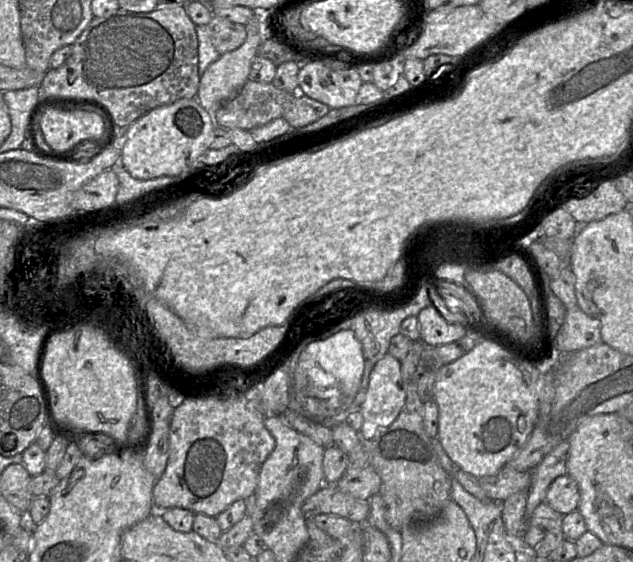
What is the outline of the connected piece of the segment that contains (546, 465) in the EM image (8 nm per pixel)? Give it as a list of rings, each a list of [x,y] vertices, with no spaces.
[[[568,441],[559,443],[531,470],[531,485],[524,514],[526,520],[530,518],[534,509],[545,501],[547,490],[553,480],[567,474],[568,451]]]

